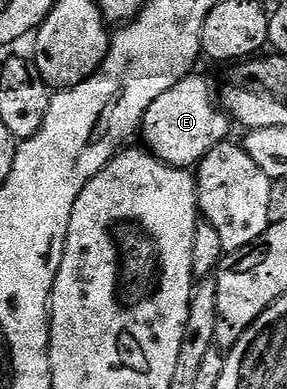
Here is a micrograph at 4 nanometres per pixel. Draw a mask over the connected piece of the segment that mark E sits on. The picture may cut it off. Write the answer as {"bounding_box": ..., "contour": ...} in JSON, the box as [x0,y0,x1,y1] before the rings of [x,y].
{"bounding_box":[140,76,232,169],"contour":[[[184,76],[168,93],[160,93],[144,113],[140,136],[145,150],[160,161],[183,169],[197,168],[202,158],[216,145],[227,142],[232,120],[220,106],[220,95],[204,76]]]}

